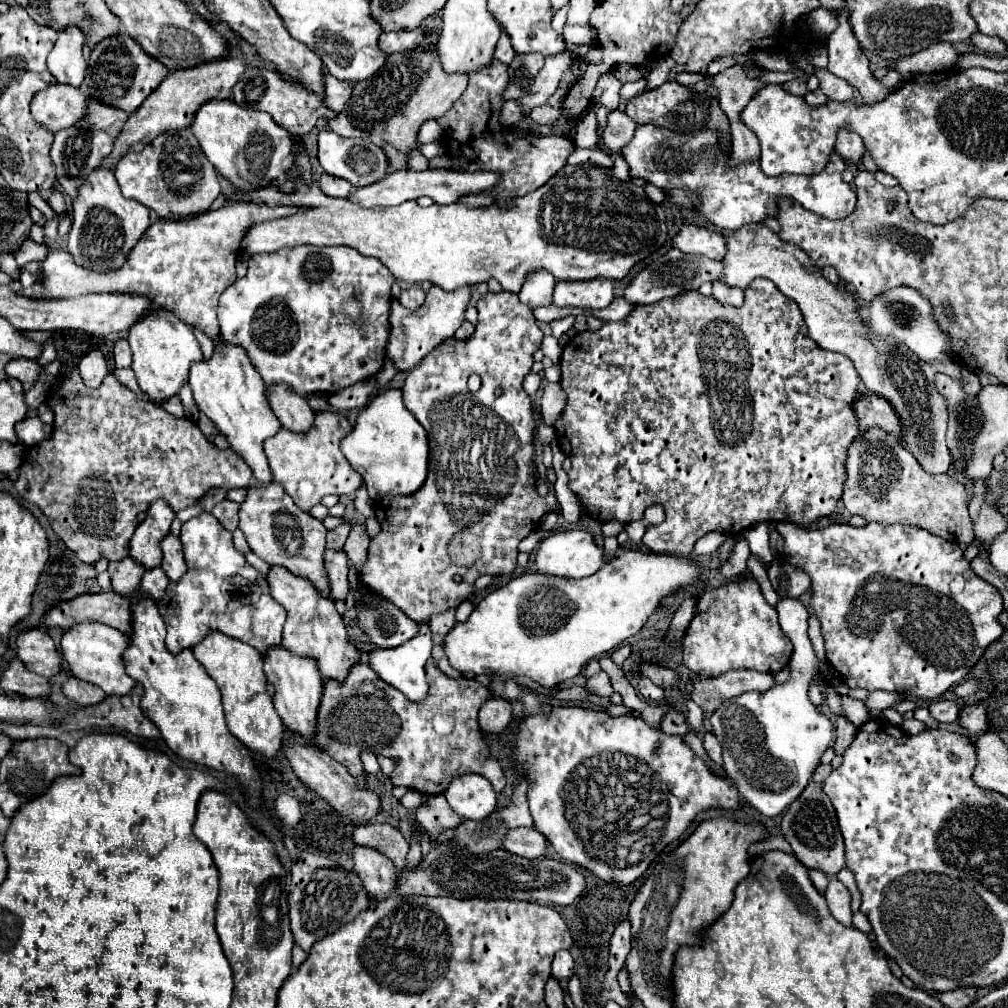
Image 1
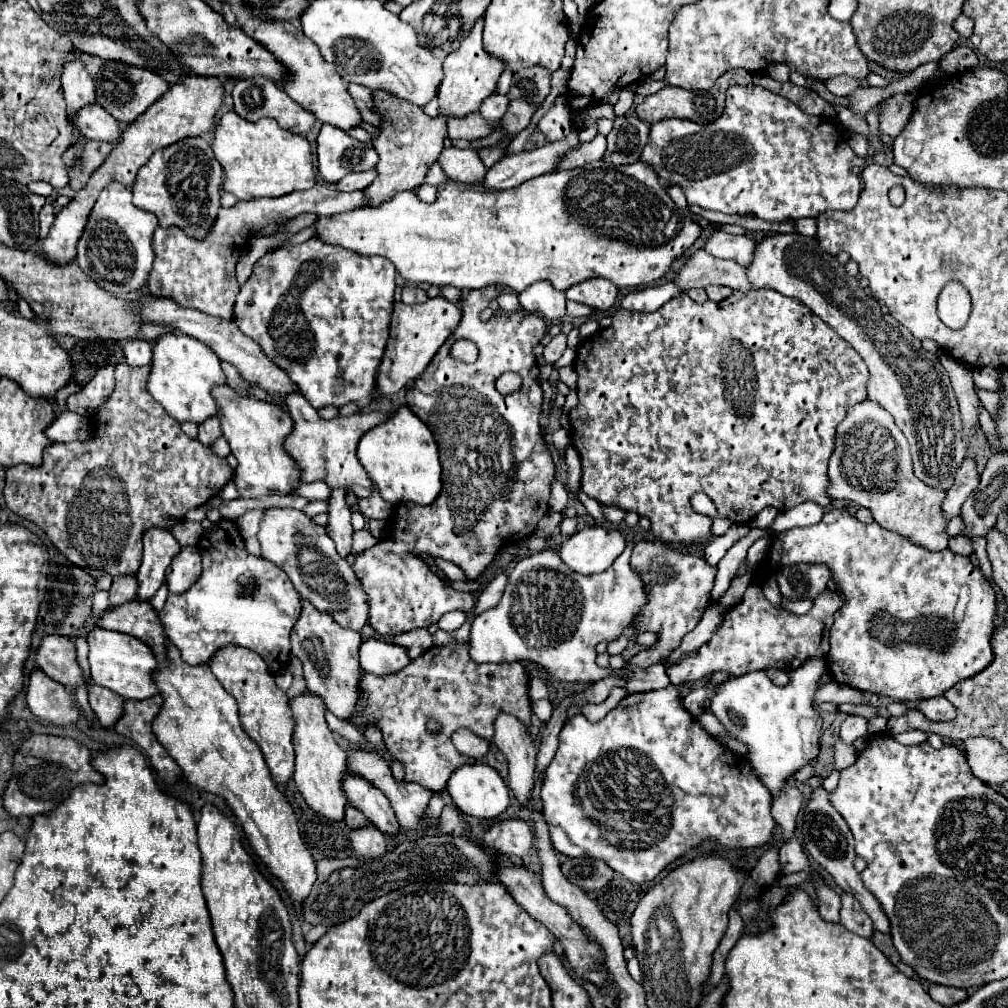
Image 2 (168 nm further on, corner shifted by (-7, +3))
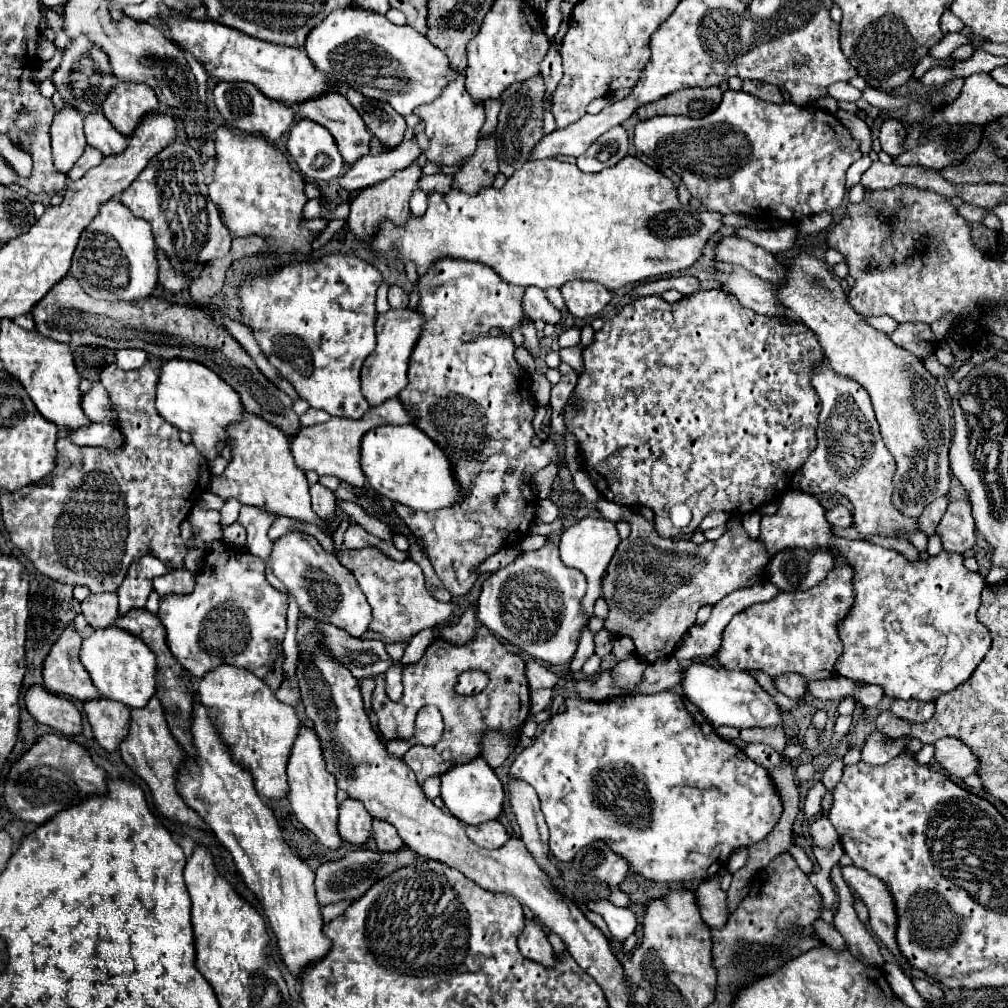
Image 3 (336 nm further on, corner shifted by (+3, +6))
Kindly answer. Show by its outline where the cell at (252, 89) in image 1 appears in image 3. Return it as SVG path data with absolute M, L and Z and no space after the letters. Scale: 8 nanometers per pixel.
M219 82L213 90L213 98L215 98L215 106L219 114L223 116L229 128L263 136L267 140L277 140L279 136L289 132L289 128L293 126L293 108L283 102L269 100L249 82Z

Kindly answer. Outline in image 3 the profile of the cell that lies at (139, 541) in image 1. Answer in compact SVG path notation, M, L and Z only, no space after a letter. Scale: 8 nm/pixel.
M143 556L141 560L133 562L121 588L117 590L119 616L125 616L133 608L145 608L145 602L153 590L153 578L163 576L167 572L167 566L153 556Z

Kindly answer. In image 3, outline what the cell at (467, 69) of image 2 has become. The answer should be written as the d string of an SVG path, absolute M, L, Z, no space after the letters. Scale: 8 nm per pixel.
M459 74L437 100L417 108L415 114L425 120L425 134L429 138L429 146L425 150L427 162L433 162L437 166L463 166L471 158L477 148L479 130L485 122L485 114L483 108L477 106L469 96L465 88L465 74Z

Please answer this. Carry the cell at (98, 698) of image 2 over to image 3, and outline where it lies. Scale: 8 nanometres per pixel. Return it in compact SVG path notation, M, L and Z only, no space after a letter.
M101 698L87 702L85 712L99 746L105 752L115 752L119 748L119 742L125 738L125 732L129 732L129 708L115 700Z

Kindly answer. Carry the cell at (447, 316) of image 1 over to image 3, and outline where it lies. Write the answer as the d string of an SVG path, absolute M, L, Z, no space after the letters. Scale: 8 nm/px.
M389 310L377 316L377 324L375 324L377 348L365 358L361 368L363 396L371 406L379 406L389 398L399 396L399 392L407 386L409 356L419 338L421 326L423 326L423 318L417 310Z

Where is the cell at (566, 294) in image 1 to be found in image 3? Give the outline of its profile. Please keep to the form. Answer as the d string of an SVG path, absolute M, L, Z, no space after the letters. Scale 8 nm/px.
M571 280L561 288L561 294L569 312L577 318L599 314L611 300L611 292L605 286L589 280Z

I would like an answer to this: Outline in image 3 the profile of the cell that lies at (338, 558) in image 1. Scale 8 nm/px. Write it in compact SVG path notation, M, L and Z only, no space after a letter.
M319 482L317 484L311 484L309 486L309 492L311 492L311 500L313 500L313 510L321 516L321 518L329 518L335 514L337 510L337 500L333 496L331 490L327 490L325 486L321 486Z

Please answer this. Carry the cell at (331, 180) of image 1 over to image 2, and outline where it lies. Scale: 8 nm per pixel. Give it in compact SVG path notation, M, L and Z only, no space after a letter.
M363 171L363 173L351 173L347 177L343 177L339 183L335 183L335 187L339 191L357 191L357 189L365 189L373 183L377 171Z

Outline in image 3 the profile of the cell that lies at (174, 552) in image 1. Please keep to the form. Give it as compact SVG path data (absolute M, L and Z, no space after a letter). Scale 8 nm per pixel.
M185 568L183 570L173 570L173 572L153 580L153 588L159 596L189 594L189 592L193 592L193 586L195 586L195 576Z

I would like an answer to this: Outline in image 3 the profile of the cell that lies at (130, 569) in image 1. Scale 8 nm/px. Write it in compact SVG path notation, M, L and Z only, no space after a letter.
M107 592L107 594L89 594L81 602L81 612L87 620L87 624L97 630L97 628L109 628L117 620L117 594Z

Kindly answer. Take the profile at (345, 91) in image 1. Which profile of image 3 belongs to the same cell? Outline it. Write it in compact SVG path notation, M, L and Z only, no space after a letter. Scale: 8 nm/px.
M347 90L347 100L353 104L353 108L361 114L371 134L379 140L383 148L393 148L401 144L405 136L405 118L401 118L389 104L373 100L363 96L357 90Z

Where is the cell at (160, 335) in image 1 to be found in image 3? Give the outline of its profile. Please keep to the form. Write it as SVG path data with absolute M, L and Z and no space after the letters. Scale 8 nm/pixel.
M189 360L163 362L157 384L157 410L167 422L191 434L193 444L209 462L213 462L217 456L217 444L229 440L227 428L239 422L245 414L237 392L225 380L203 364Z

